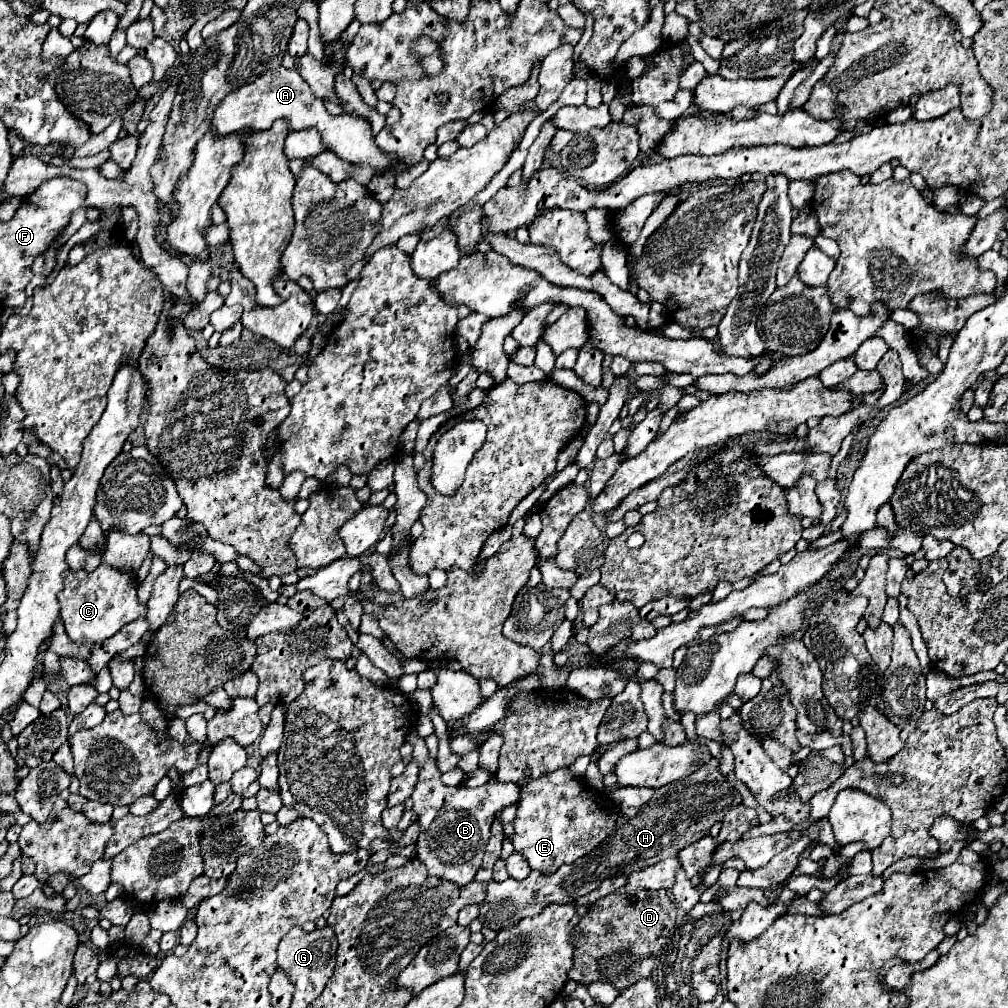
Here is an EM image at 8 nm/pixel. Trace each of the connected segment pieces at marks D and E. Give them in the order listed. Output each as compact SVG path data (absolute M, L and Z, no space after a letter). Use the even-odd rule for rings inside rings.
M626 885L612 895L598 899L590 905L588 915L584 915L580 925L576 925L574 965L570 967L568 977L582 985L608 981L618 991L650 977L656 955L676 929L674 921L676 905L666 889L648 891Z
M568 767L546 773L544 777L524 777L520 783L520 801L514 819L514 835L510 837L516 853L524 855L530 869L552 873L564 863L590 853L610 833L618 819L616 807L582 779L574 777Z

